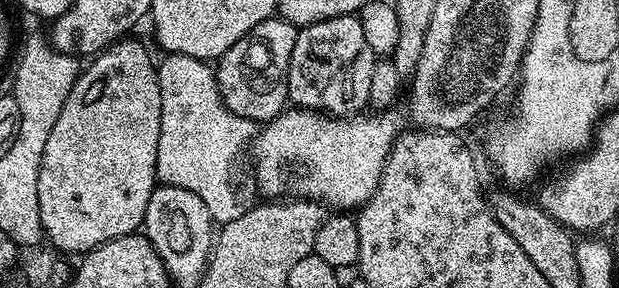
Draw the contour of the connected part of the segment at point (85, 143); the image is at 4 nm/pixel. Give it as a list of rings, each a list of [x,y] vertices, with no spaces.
[[[124,37],[118,43],[111,44],[106,51],[94,56],[91,63],[82,68],[78,79],[73,84],[56,125],[49,133],[49,139],[45,144],[44,156],[41,157],[40,173],[37,175],[37,209],[40,213],[40,221],[43,226],[43,234],[46,242],[51,242],[56,247],[56,252],[79,251],[86,253],[103,243],[113,241],[117,237],[136,234],[143,226],[143,218],[149,205],[149,197],[157,186],[155,166],[157,165],[157,137],[161,133],[161,89],[159,88],[159,72],[156,64],[151,63],[151,55],[138,43],[135,37]]]

